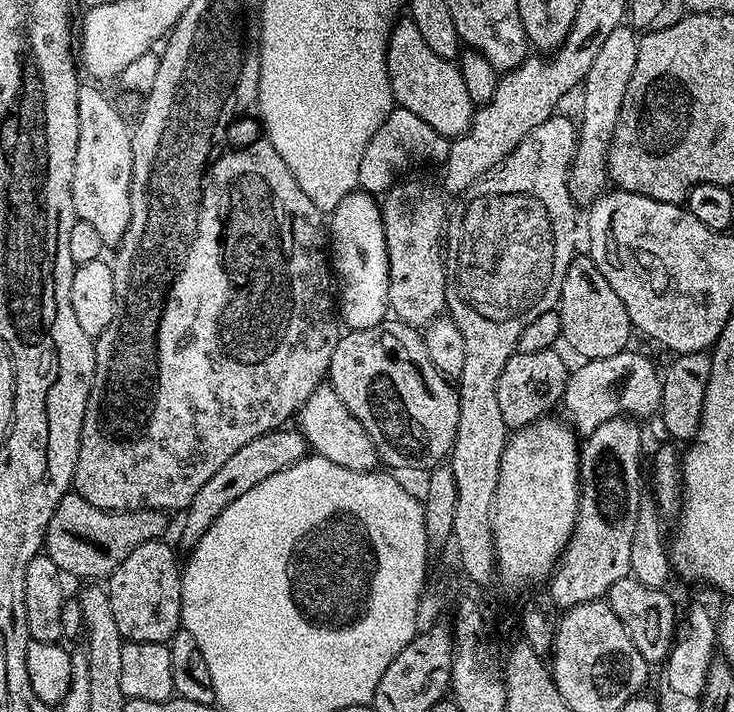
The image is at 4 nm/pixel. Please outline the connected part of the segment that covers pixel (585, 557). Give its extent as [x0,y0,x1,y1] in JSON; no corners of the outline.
[546,416,642,610]

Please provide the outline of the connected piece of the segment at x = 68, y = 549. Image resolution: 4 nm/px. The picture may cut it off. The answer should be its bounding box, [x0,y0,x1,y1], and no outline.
[43,490,168,582]

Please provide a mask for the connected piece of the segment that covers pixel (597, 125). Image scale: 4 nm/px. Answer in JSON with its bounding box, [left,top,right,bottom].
[568,26,640,206]

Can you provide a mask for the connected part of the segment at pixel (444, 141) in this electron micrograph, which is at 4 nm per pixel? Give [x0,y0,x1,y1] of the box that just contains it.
[358,107,449,194]

